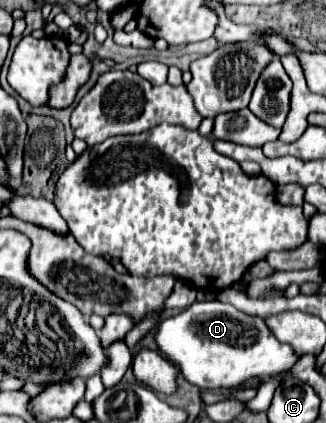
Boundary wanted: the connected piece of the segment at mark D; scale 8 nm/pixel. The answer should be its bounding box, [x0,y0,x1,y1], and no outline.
[153,300,297,390]

